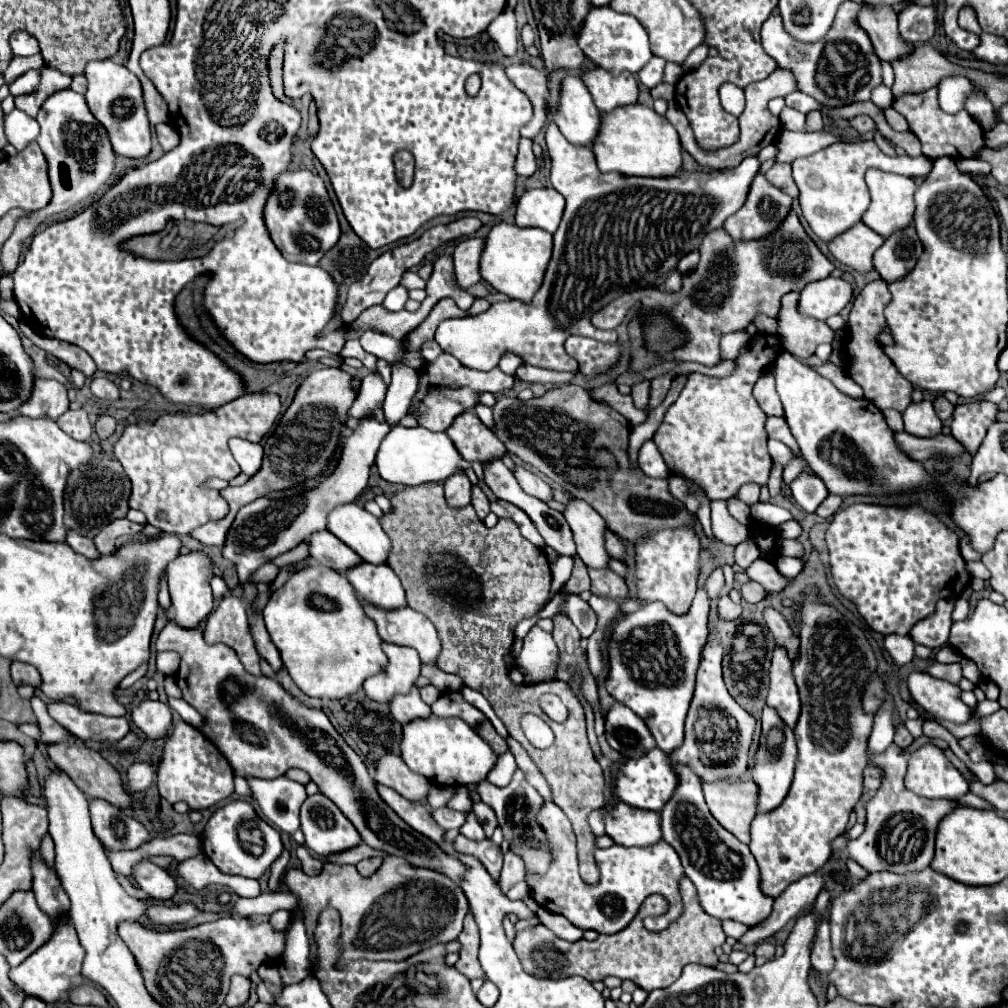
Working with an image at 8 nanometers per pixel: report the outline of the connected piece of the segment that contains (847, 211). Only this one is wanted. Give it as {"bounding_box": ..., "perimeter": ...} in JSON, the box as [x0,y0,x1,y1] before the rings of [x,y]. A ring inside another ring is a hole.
{"bounding_box":[792,140,932,242],"perimeter":[[[874,140],[868,142],[840,142],[832,144],[828,148],[822,148],[810,156],[796,158],[792,162],[794,182],[800,188],[800,208],[814,230],[816,236],[820,236],[824,242],[830,242],[838,234],[852,228],[856,222],[862,220],[862,214],[866,212],[870,204],[870,194],[864,182],[864,172],[868,168],[880,168],[884,172],[902,172],[910,178],[914,176],[926,176],[932,170],[932,162],[928,162],[924,156],[912,158],[912,156],[886,156]]]}

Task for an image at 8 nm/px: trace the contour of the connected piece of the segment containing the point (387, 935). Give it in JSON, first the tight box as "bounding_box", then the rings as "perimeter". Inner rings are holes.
{"bounding_box":[284,856,468,962],"perimeter":[[[398,856],[384,858],[384,864],[376,874],[370,878],[362,878],[354,866],[338,866],[338,864],[324,864],[322,874],[308,876],[302,870],[288,870],[284,884],[290,892],[300,896],[304,904],[304,922],[312,940],[312,962],[316,962],[316,946],[314,946],[314,928],[320,910],[336,908],[342,916],[342,942],[344,942],[344,960],[406,960],[408,956],[426,950],[434,944],[446,944],[458,938],[462,932],[464,916],[468,914],[468,900],[458,882],[450,880],[448,876],[428,870],[416,868],[408,864],[408,860],[400,860]]]}

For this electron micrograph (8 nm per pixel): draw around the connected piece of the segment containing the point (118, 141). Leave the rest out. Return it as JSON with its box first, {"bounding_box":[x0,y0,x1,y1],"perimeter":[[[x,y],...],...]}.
{"bounding_box":[84,60,152,160],"perimeter":[[[112,60],[90,62],[84,74],[88,78],[88,90],[84,94],[86,104],[90,112],[96,116],[96,120],[106,128],[116,156],[136,158],[136,160],[146,158],[152,150],[152,136],[138,78],[126,66],[114,64]]]}

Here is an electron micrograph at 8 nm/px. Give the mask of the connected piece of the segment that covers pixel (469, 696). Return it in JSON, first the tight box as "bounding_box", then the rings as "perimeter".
{"bounding_box":[460,686,508,736],"perimeter":[[[462,686],[460,688],[460,694],[464,696],[464,700],[468,702],[468,704],[472,704],[472,706],[476,706],[480,712],[484,712],[484,716],[492,722],[492,726],[496,728],[496,732],[500,734],[500,736],[508,736],[508,732],[506,732],[506,726],[500,722],[500,718],[494,714],[494,710],[492,710],[492,706],[488,704],[488,700],[480,694],[480,692],[476,692],[476,690],[472,690],[472,688],[468,688],[468,686]]]}

